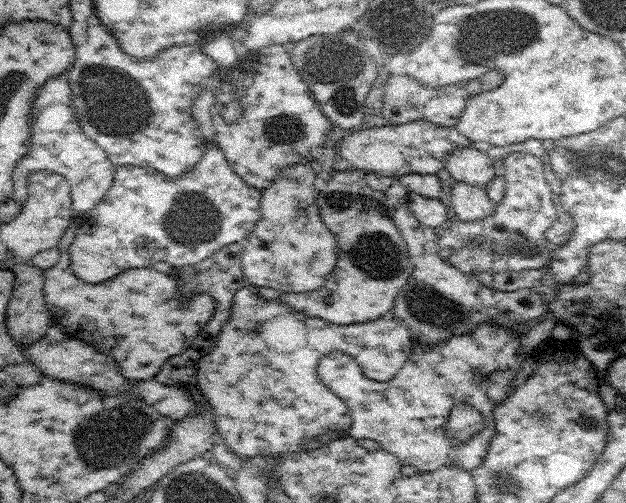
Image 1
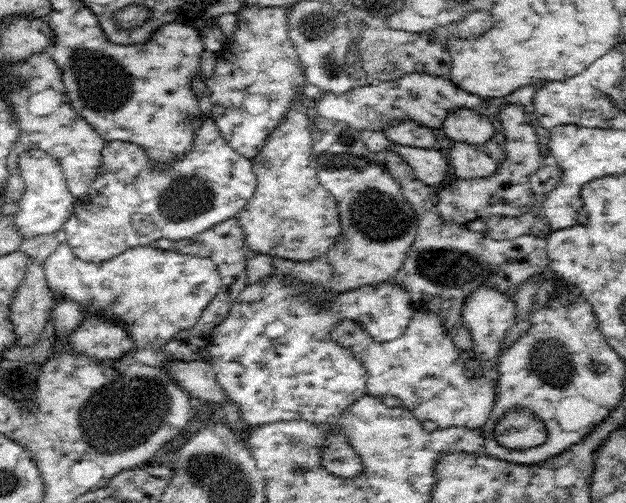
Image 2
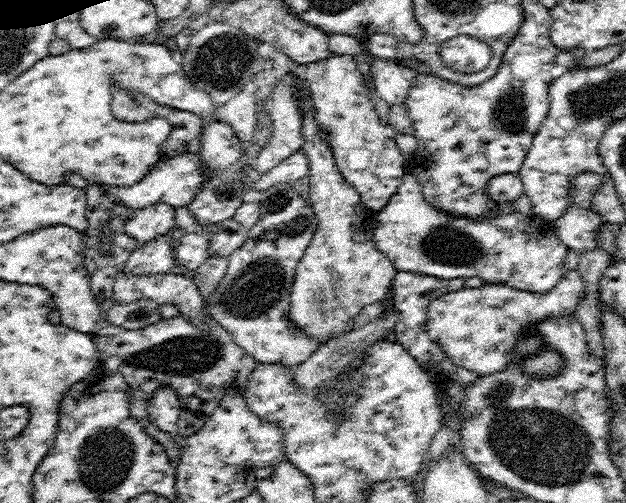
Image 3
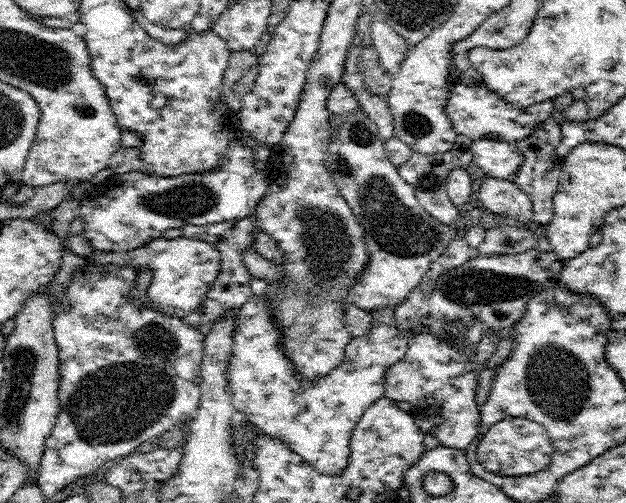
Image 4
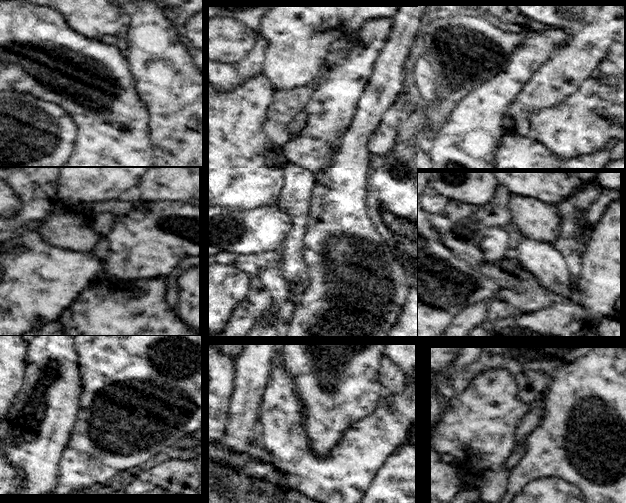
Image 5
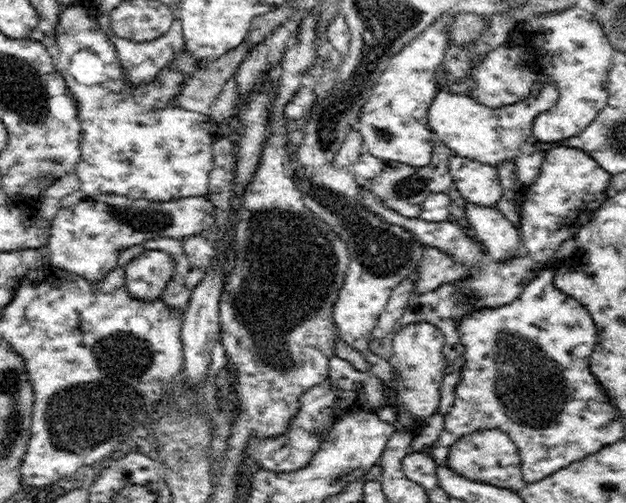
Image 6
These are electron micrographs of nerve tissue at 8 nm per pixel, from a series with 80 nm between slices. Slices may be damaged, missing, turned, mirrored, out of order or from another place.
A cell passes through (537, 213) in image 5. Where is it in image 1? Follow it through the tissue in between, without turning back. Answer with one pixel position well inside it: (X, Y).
(467, 165)

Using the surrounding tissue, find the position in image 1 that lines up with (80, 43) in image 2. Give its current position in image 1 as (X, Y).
(94, 62)

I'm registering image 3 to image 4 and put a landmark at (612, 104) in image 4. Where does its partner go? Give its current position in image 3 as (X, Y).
(30, 182)

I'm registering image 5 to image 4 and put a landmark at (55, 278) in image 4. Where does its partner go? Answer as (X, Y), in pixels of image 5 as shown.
(79, 295)

